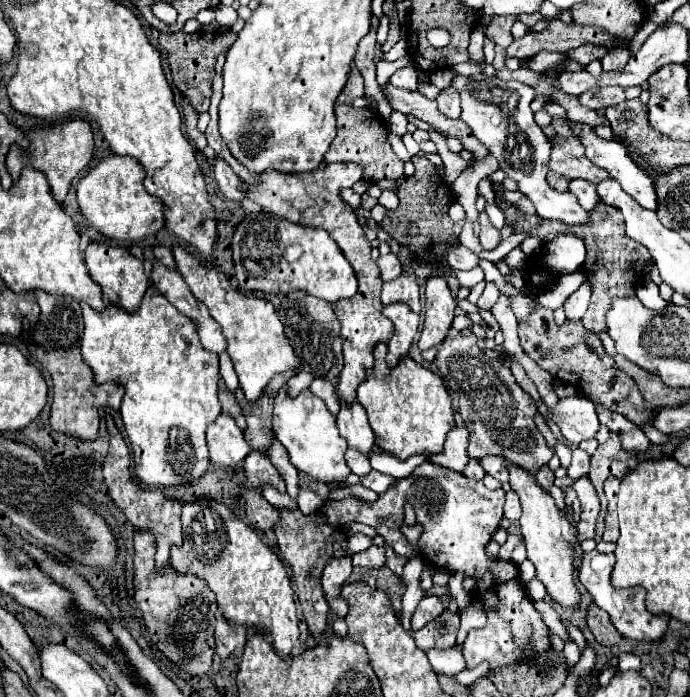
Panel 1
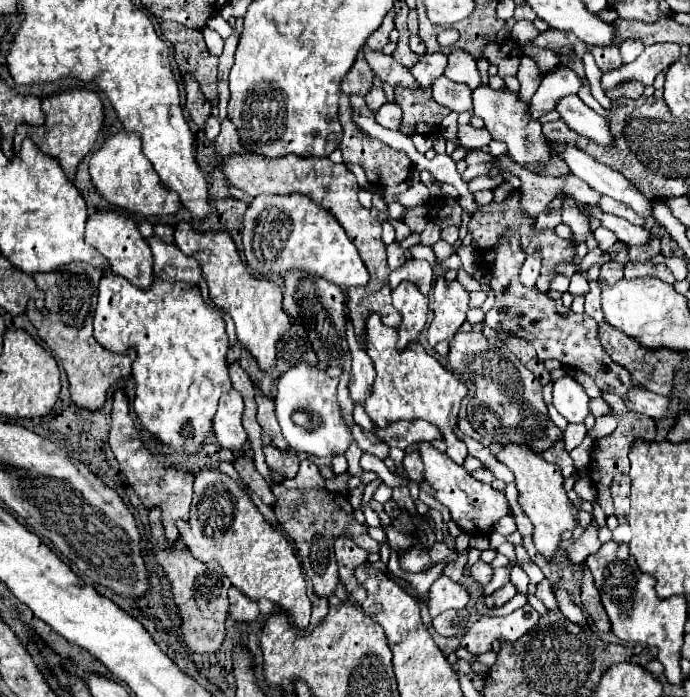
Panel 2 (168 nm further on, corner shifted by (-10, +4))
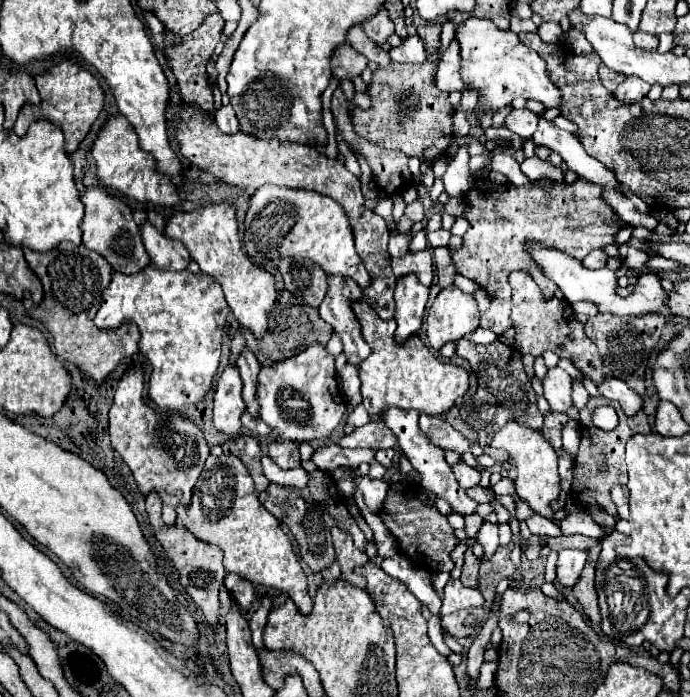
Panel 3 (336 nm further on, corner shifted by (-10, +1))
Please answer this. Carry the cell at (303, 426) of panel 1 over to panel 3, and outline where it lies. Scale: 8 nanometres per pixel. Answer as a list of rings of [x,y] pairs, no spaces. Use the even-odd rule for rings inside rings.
[[[314,343],[294,359],[262,367],[258,375],[256,397],[260,403],[262,421],[270,425],[282,439],[296,443],[330,439],[332,431],[338,427],[346,411],[344,397],[334,373],[334,359],[324,351],[324,345],[318,343]]]

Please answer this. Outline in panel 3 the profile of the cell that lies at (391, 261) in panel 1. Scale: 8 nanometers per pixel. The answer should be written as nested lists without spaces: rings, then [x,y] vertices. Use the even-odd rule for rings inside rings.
[[[396,235],[396,237],[390,237],[390,245],[388,245],[388,253],[390,257],[402,257],[406,255],[410,249],[408,249],[408,239],[406,235]]]

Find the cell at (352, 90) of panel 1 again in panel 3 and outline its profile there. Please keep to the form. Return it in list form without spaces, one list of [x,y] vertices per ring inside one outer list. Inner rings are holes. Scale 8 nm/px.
[[[348,43],[342,45],[332,57],[332,75],[336,81],[342,81],[342,79],[352,81],[360,77],[366,67],[368,67],[368,59],[358,51],[354,51],[354,47],[350,47]]]

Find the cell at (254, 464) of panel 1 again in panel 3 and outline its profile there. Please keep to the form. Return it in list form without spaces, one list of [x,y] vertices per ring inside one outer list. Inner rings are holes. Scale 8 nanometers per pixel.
[[[274,441],[268,447],[268,455],[270,459],[282,467],[282,469],[294,469],[300,467],[300,453],[298,453],[298,443],[290,443],[290,441]]]

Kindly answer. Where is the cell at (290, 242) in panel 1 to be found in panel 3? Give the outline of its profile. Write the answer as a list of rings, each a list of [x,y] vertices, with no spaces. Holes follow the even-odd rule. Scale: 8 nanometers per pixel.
[[[276,185],[260,187],[246,213],[244,231],[246,253],[252,261],[280,261],[282,257],[308,257],[328,275],[346,275],[362,289],[370,285],[370,275],[354,251],[354,237],[344,209],[330,197],[322,197],[308,189],[286,189]]]

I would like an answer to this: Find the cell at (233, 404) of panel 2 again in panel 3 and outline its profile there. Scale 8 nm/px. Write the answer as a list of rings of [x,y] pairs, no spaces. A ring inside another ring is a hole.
[[[226,365],[222,375],[218,377],[218,385],[214,391],[214,427],[226,437],[240,435],[240,417],[244,411],[246,403],[242,399],[242,379],[238,367]]]

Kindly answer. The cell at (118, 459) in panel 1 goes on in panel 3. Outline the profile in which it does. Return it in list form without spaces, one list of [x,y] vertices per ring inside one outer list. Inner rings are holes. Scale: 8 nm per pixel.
[[[130,369],[118,381],[114,403],[110,407],[110,441],[130,467],[140,493],[148,495],[156,491],[162,499],[162,519],[166,525],[176,523],[176,507],[190,503],[190,489],[198,481],[210,449],[202,437],[202,431],[186,417],[176,413],[156,411],[142,399],[144,379],[140,369]],[[188,479],[188,483],[186,483]],[[188,487],[188,493],[184,489]]]

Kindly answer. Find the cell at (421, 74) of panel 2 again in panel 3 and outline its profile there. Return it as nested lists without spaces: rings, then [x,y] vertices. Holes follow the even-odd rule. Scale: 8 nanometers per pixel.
[[[412,35],[412,37],[406,37],[398,47],[390,49],[390,57],[396,63],[424,63],[426,49],[422,39],[418,39],[418,35]]]

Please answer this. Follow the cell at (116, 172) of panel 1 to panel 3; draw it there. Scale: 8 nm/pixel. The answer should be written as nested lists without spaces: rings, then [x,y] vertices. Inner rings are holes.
[[[122,115],[110,119],[102,127],[98,139],[92,145],[92,157],[98,167],[98,171],[96,171],[98,181],[104,187],[118,191],[120,195],[126,195],[138,203],[152,203],[152,205],[160,205],[160,207],[174,207],[180,203],[174,183],[170,181],[170,177],[160,175],[156,171],[154,159],[146,151],[140,149],[136,131]]]

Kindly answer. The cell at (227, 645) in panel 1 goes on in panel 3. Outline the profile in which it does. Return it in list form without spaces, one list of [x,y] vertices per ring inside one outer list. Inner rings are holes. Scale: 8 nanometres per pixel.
[[[228,573],[224,579],[224,587],[230,591],[232,599],[236,601],[236,605],[244,611],[248,611],[252,607],[254,601],[254,587],[250,583],[246,583],[244,579],[238,579],[238,575]]]

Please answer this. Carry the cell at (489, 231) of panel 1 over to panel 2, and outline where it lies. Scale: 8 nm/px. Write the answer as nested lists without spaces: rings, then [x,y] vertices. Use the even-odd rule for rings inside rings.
[[[506,236],[502,244],[498,244],[496,252],[496,262],[492,270],[492,280],[490,286],[496,292],[496,304],[494,308],[486,314],[486,324],[492,330],[502,330],[502,332],[512,332],[518,338],[524,338],[530,342],[538,354],[540,360],[560,360],[566,366],[578,366],[586,374],[592,376],[596,386],[602,392],[612,392],[618,394],[620,398],[626,396],[626,388],[632,388],[634,382],[630,378],[630,372],[622,368],[620,364],[614,364],[610,356],[606,356],[596,330],[598,324],[594,318],[586,314],[574,314],[569,307],[562,304],[562,300],[554,300],[548,294],[538,292],[536,288],[526,288],[520,282],[520,268],[526,260],[526,254],[522,248],[518,248],[518,240],[514,236]]]

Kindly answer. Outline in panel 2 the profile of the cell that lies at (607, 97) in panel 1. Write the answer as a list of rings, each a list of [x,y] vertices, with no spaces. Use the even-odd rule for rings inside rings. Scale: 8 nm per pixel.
[[[630,80],[630,82],[624,82],[624,84],[618,84],[616,88],[608,90],[606,96],[610,100],[618,100],[618,98],[640,98],[644,92],[644,84],[638,82],[638,80]]]

